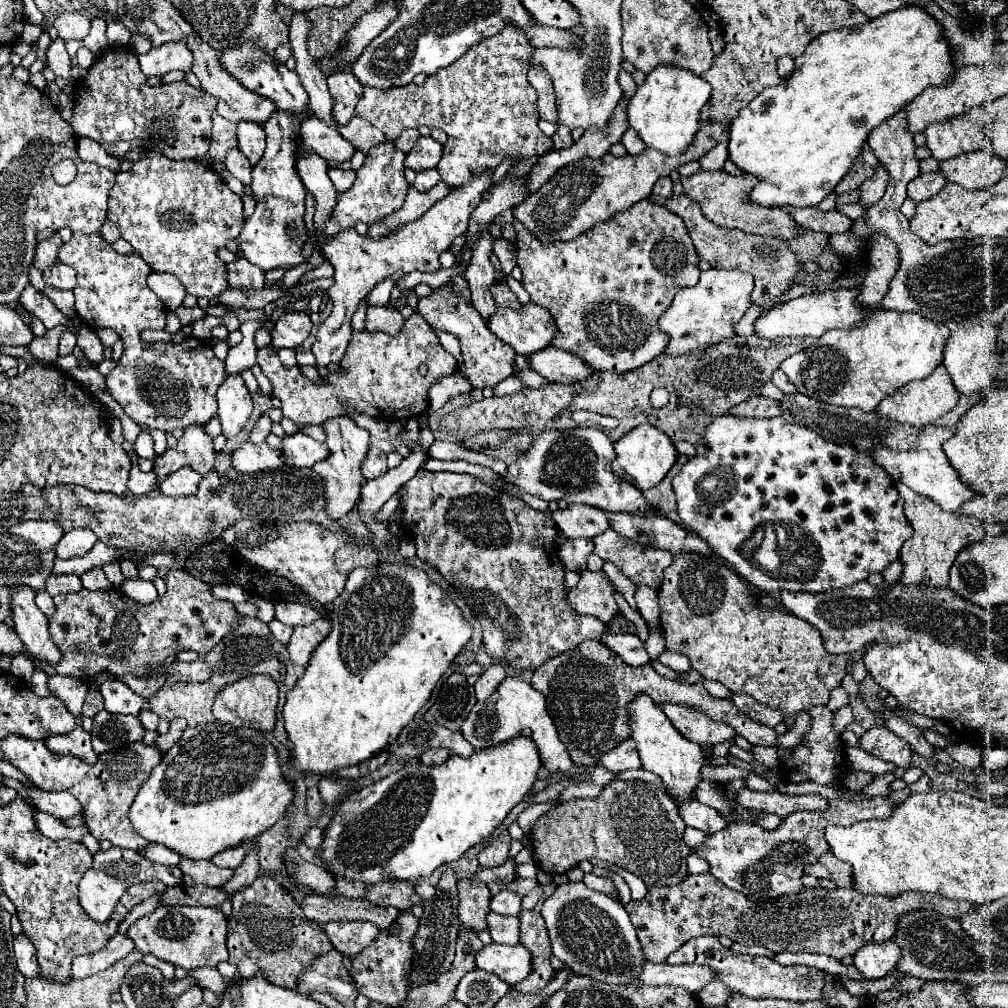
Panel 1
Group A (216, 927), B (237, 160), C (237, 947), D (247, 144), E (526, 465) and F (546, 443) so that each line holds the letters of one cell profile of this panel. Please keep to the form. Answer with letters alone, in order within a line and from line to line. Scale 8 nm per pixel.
A
B
C
D
E F

